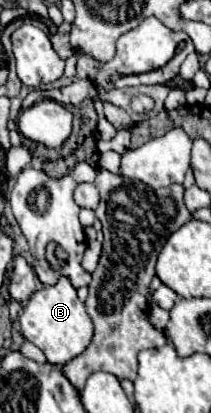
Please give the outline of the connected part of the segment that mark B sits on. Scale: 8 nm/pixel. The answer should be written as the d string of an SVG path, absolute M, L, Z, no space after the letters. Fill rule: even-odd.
M61 277L57 285L35 291L25 303L19 321L23 337L35 343L45 353L49 363L57 365L65 365L77 355L81 355L89 347L93 337L93 321L87 315L85 305L79 301L75 287L65 277Z

